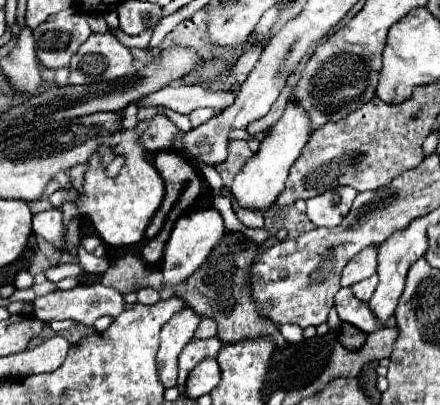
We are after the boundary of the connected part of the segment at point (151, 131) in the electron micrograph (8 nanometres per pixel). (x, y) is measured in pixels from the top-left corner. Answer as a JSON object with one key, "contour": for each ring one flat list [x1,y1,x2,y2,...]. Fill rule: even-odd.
{"contour":[[157,116,157,118,149,120,149,128,147,128,147,132,143,134,141,142,143,142,145,148,151,150,151,152,171,150,177,132,179,132,177,126,175,126,169,118]]}

